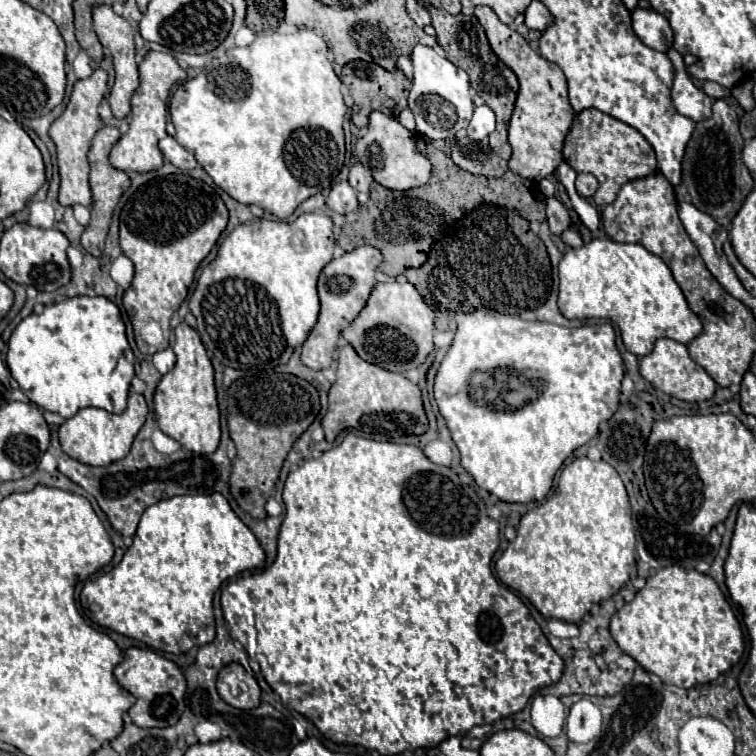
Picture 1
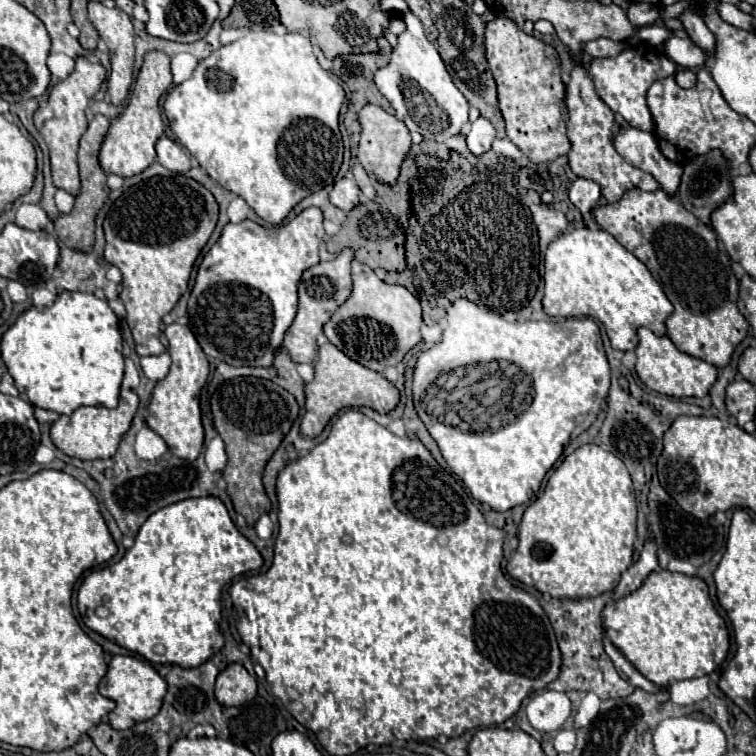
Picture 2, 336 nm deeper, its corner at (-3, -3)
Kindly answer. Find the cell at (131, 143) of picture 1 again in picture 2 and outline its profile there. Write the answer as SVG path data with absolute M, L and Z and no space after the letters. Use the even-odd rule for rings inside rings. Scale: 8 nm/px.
M162 51L146 53L142 69L134 83L134 91L130 95L130 103L128 103L126 111L118 117L118 121L114 125L110 125L110 131L102 143L100 165L106 173L134 177L154 163L154 159L156 159L154 145L156 145L158 137L164 133L164 123L160 117L160 97L170 87L172 87L170 57Z

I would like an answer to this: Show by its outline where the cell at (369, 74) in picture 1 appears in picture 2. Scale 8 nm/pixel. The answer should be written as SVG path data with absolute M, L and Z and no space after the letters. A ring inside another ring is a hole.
M384 37L378 39L378 45L380 45L378 53L342 55L342 57L334 59L332 73L336 77L340 77L352 91L350 111L344 117L344 125L350 133L358 133L358 111L368 103L380 105L386 113L394 113L390 103L386 101L386 97L380 95L380 91L376 89L376 83L374 83L374 73L380 67L388 65L392 47Z

